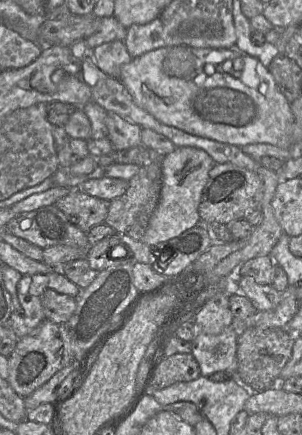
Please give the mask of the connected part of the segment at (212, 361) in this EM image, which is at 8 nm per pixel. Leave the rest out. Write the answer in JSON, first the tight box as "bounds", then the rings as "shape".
{"bounds":[191,326,239,378],"shape":[[[230,326],[218,335],[207,335],[198,331],[191,342],[191,354],[198,362],[202,376],[209,378],[219,371],[237,373],[239,331],[236,326]]]}

